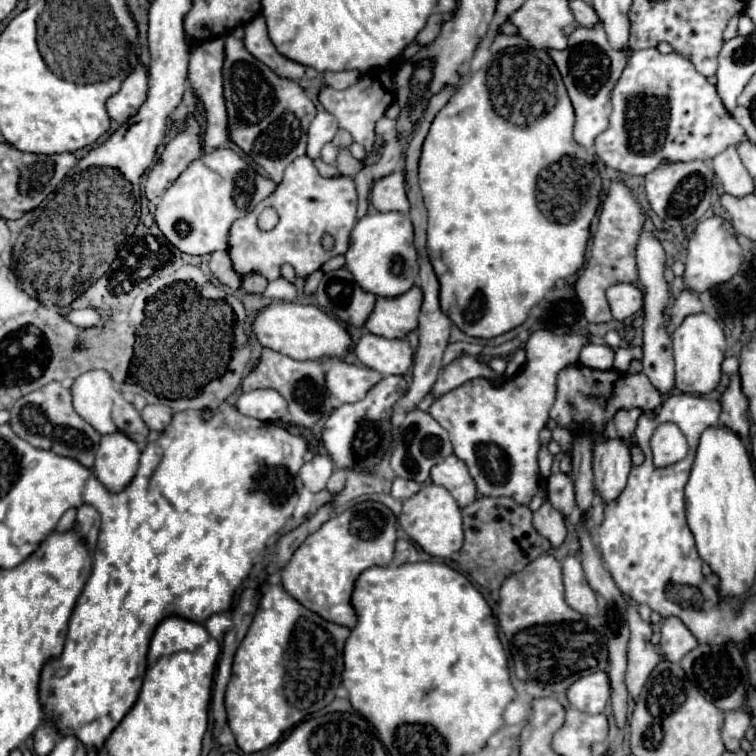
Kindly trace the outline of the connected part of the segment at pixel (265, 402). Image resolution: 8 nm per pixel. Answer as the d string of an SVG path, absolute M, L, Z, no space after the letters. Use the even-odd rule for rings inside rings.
M253 390L235 400L239 414L261 422L275 422L285 414L285 400L275 390Z

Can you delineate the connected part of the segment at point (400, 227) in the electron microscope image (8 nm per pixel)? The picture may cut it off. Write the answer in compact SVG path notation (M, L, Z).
M371 212L361 218L353 232L345 254L347 270L353 274L361 290L381 298L395 298L415 286L419 276L417 252L413 246L413 224L397 212Z

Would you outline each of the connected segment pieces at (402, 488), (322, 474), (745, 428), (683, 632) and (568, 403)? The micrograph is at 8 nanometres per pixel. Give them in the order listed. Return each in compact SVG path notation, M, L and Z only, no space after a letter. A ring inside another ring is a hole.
M395 478L393 488L391 488L391 496L397 498L397 500L407 500L407 498L411 498L419 488L421 488L421 484L417 484L417 482L409 482L409 480L405 480L405 478Z
M323 454L313 456L313 460L305 462L299 470L299 478L303 486L311 492L323 490L331 474L333 474L333 462L329 456L323 456Z
M739 376L731 378L731 384L727 392L721 396L721 416L719 426L733 430L741 440L747 440L749 436L749 422L747 422L747 398L741 392Z
M665 618L661 628L661 650L669 662L679 662L687 652L697 648L697 638L679 618Z
M575 364L559 374L557 400L555 400L549 416L557 422L557 426L567 428L573 434L577 434L581 430L589 430L589 434L593 438L593 446L597 446L607 440L603 436L603 432L605 432L605 426L613 420L615 412L641 408L643 414L649 416L661 402L663 402L663 396L653 388L653 384L649 382L649 378L643 372L621 374L615 368L595 370L595 368L587 368L583 364Z

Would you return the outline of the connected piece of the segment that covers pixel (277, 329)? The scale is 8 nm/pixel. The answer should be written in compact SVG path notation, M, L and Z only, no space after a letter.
M271 302L259 310L251 322L253 334L263 348L271 348L295 360L313 360L323 356L343 356L349 348L351 336L345 328L329 318L317 306L303 306L295 302Z

